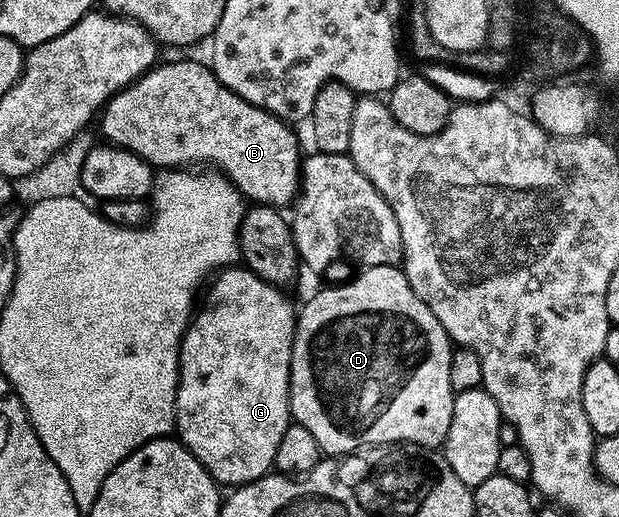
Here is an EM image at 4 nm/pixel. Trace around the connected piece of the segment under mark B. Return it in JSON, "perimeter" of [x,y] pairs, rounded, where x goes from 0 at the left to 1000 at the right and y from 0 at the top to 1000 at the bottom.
{"perimeter":[[[281,116],[276,120],[276,124],[267,124],[267,120],[257,122],[254,128],[242,133],[242,137],[236,139],[225,155],[216,155],[213,161],[207,164],[205,170],[195,170],[191,180],[187,180],[183,190],[171,195],[168,207],[163,211],[162,217],[162,232],[165,224],[165,263],[173,280],[187,284],[187,286],[204,286],[208,290],[208,294],[218,294],[226,308],[234,309],[237,317],[247,321],[250,327],[255,329],[294,329],[299,327],[302,321],[344,321],[351,331],[357,333],[359,338],[367,340],[373,352],[376,352],[381,362],[384,364],[384,369],[391,373],[393,381],[399,389],[409,391],[412,397],[417,398],[457,398],[456,395],[467,397],[470,389],[480,381],[481,366],[485,362],[485,327],[488,323],[488,313],[491,308],[489,296],[481,296],[481,263],[478,257],[473,255],[470,242],[464,238],[460,232],[454,232],[452,226],[443,224],[438,217],[433,213],[426,213],[420,205],[407,205],[407,197],[401,197],[394,190],[388,190],[383,186],[381,180],[378,180],[375,174],[368,174],[357,159],[351,155],[351,151],[346,147],[346,135],[344,130],[334,128],[333,132],[326,124],[318,124],[313,116]]]}

